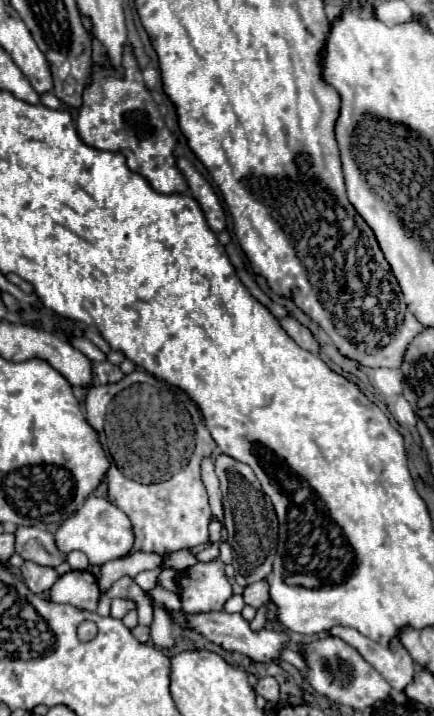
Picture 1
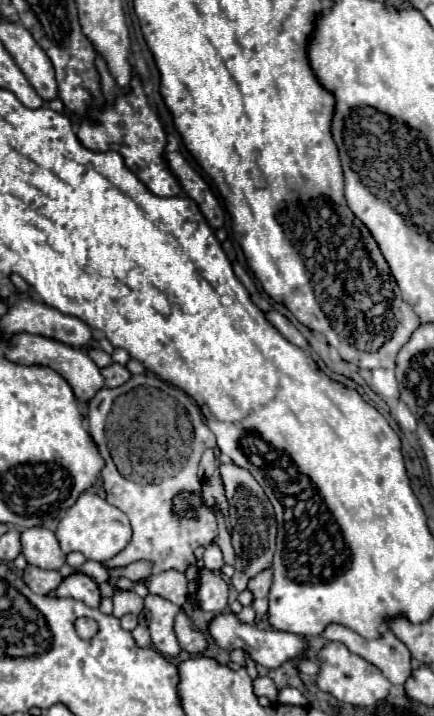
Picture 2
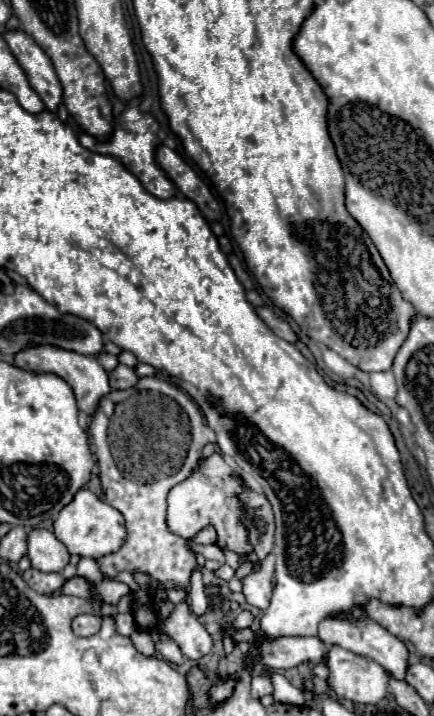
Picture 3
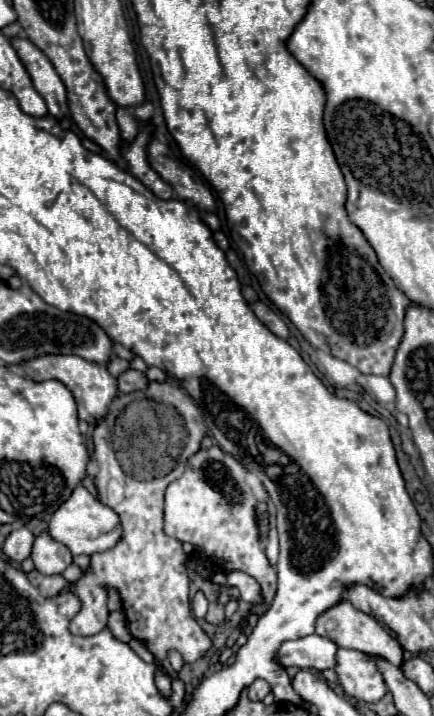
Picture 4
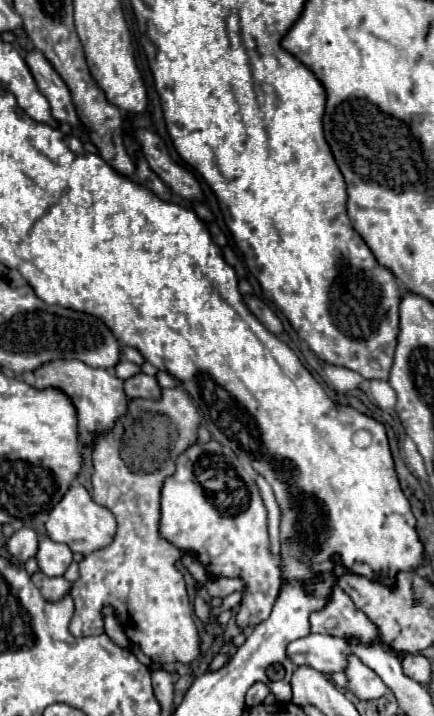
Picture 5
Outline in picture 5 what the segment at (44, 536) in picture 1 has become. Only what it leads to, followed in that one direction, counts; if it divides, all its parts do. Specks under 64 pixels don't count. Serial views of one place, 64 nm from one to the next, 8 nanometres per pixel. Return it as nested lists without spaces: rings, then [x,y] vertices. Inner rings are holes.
[[[48,538],[40,540],[40,548],[36,554],[38,566],[46,576],[64,576],[66,568],[72,562],[72,552],[66,544],[56,544]]]

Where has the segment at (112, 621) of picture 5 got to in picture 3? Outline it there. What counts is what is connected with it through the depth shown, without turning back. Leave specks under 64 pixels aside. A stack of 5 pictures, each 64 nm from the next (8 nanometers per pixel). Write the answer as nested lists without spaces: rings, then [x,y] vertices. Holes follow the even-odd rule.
[[[126,612],[126,614],[114,614],[112,616],[114,622],[116,622],[116,632],[122,634],[122,636],[130,636],[134,632],[134,624],[132,624],[132,614]]]

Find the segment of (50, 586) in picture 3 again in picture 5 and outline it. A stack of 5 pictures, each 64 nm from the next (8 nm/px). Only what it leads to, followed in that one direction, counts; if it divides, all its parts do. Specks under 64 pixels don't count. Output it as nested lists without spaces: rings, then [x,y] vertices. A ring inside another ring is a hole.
[[[42,576],[40,592],[48,602],[58,602],[70,592],[70,582],[66,578],[48,578]]]

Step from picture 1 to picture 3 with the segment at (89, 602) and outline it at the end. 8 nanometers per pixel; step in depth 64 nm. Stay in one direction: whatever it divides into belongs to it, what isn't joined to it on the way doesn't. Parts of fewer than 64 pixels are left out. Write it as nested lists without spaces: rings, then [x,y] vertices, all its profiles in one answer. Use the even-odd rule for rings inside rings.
[[[80,576],[66,580],[66,584],[62,588],[62,594],[72,594],[72,596],[80,596],[80,598],[88,598],[88,592],[90,592],[90,582]]]

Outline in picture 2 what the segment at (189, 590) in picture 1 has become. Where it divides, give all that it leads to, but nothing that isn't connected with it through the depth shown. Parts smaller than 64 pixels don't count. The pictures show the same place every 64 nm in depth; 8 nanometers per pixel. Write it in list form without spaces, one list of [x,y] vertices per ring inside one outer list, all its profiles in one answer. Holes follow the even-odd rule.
[[[200,570],[200,588],[196,592],[200,610],[222,612],[228,606],[228,584],[216,576],[212,570]]]

